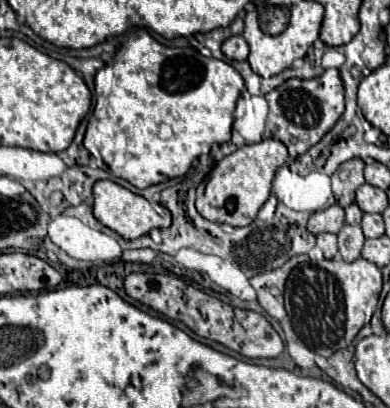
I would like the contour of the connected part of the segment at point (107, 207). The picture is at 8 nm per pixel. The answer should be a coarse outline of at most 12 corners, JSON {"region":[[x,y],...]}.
{"region":[[114,181],[93,185],[94,217],[122,235],[138,239],[168,228],[162,205]]}

